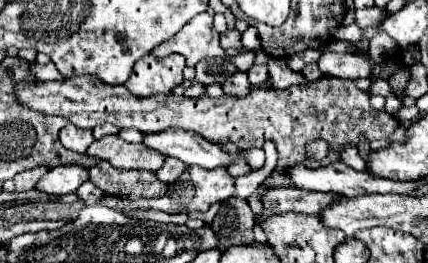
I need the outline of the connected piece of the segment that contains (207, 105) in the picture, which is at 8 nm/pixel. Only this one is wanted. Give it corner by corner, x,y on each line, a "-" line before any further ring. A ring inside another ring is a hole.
77,76
77,78
67,78
65,82
41,82
37,86
19,84
17,86
17,98
19,98
21,104
25,104
27,108
33,108
37,112
65,116
79,128
93,128
97,124
109,122
109,124
113,124
113,126
117,126
119,129
135,128
135,130
141,130
141,132
161,132
161,130
165,130
169,126
175,126
175,128
197,132
199,136
203,136
205,140
209,140
213,144
235,142
243,150
245,148
263,148
263,144
267,140
273,140
275,146
277,146
279,158
277,158
275,170
257,188
259,200
263,200
263,196
269,190
273,190
273,188
291,188
293,186
293,184
289,184
289,180
285,180
285,168
291,168
291,166
297,166
297,164
303,164
307,168
321,168
325,164
339,162
341,160
341,150
347,144
357,146
361,136
367,136
369,142
385,140
399,126
399,122
393,116
389,116
387,112
371,108
367,92
361,92
355,86
353,80
343,80
343,78
321,78
321,80
311,82
307,86
291,86
291,88
285,88
285,90
253,88
247,96
223,94
221,98
209,98
209,96
185,98
185,96
175,96
175,94
167,94
167,96
157,94
157,96
137,98
125,86
109,86
109,84
103,84
101,80
97,80
93,76
-
311,140
325,140
325,142
329,142
329,146
331,146
329,158
325,158
321,162
307,162
305,160
305,146

